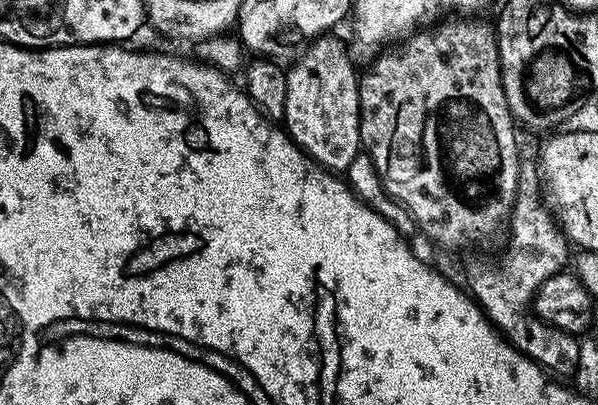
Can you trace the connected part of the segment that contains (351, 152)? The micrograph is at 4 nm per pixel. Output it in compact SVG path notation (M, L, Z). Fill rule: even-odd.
M322 34L287 72L284 127L297 147L334 173L344 173L362 151L361 85L349 48L337 34Z

